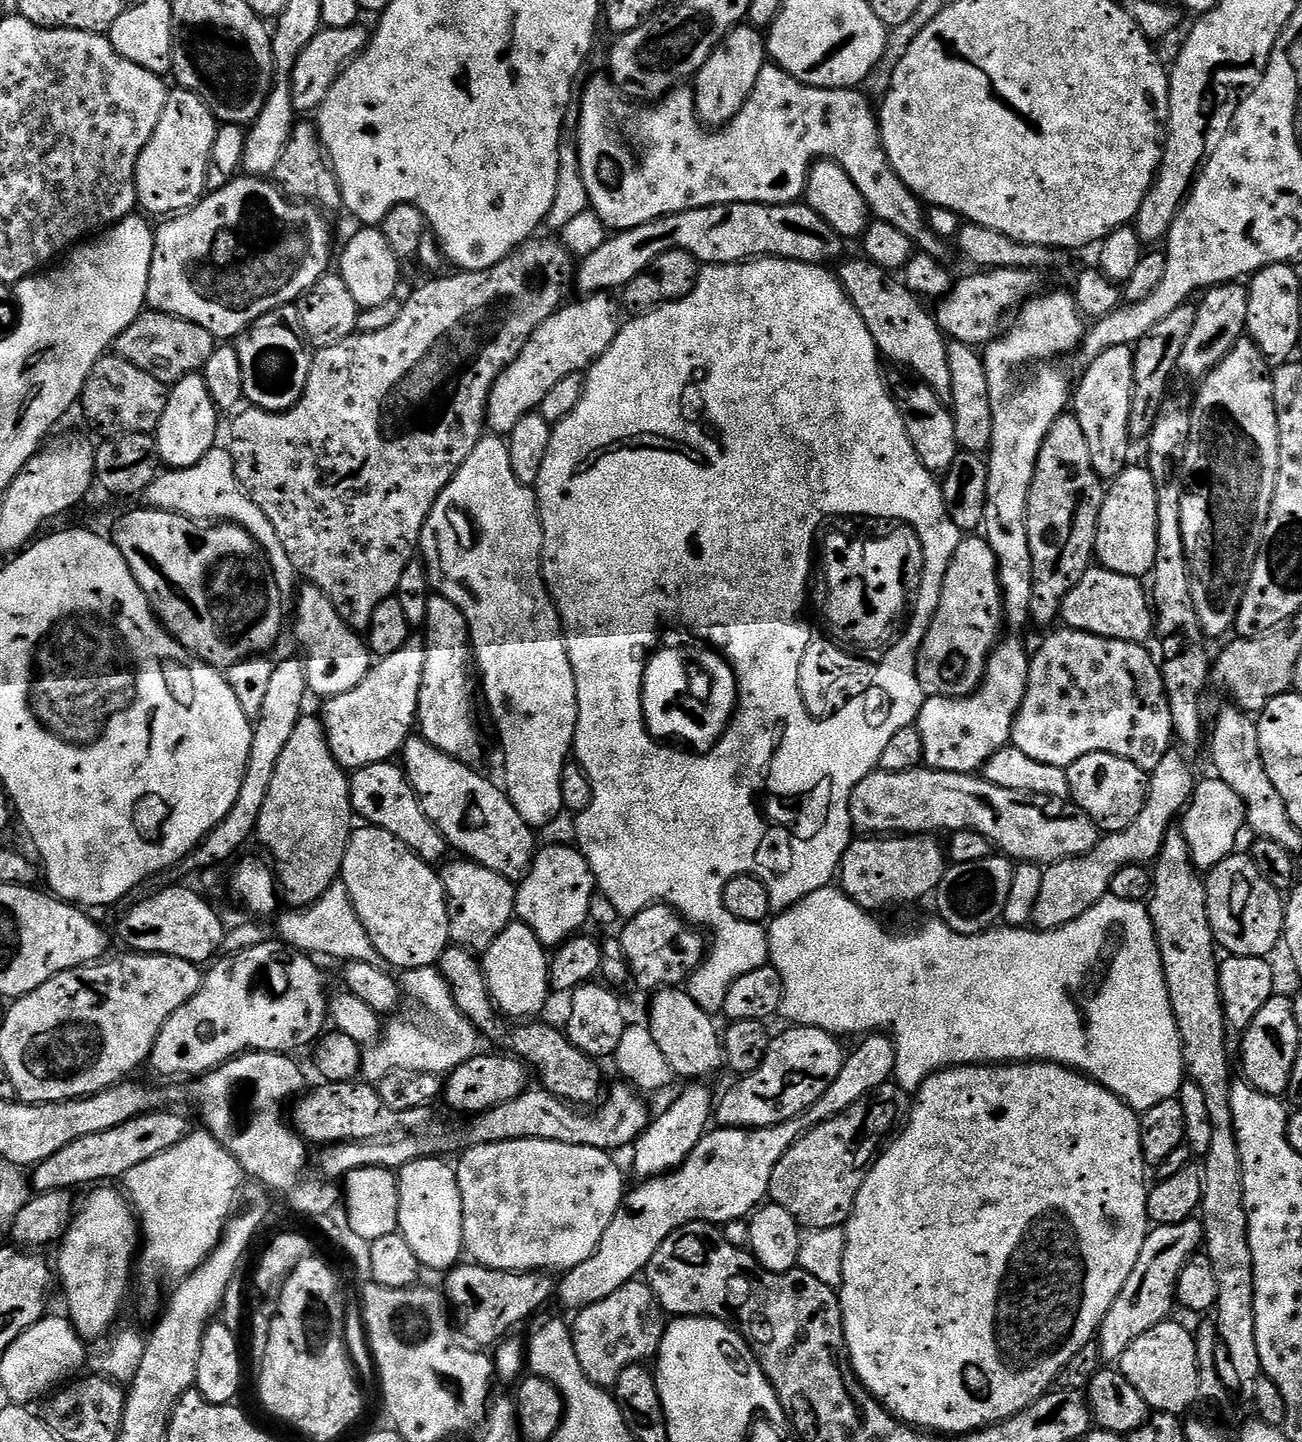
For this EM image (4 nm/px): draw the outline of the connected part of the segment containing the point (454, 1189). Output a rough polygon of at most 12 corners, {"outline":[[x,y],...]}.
{"outline":[[444,1158],[399,1169],[398,1231],[425,1269],[464,1247],[462,1194]]}

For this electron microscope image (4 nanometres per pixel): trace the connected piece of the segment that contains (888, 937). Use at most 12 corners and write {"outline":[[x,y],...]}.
{"outline":[[836,886],[766,928],[779,1015],[961,1064],[1186,1082],[1154,926],[892,933]]}

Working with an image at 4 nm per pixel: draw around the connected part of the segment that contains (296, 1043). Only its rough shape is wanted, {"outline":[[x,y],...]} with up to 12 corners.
{"outline":[[221,955],[150,1068],[195,1078],[315,1045],[330,992],[311,955]]}

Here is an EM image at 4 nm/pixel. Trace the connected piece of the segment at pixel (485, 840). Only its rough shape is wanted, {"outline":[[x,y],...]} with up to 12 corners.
{"outline":[[419,734],[402,767],[461,857],[513,882],[537,833],[507,791]]}

